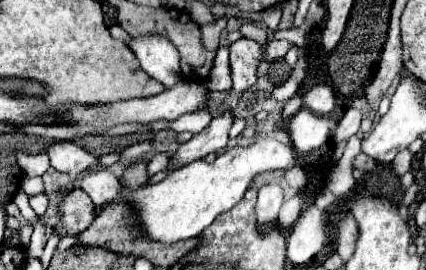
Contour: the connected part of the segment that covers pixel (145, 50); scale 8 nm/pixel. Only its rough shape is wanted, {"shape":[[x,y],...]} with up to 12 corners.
{"shape":[[162,34],[132,38],[140,68],[172,88],[180,54]]}

